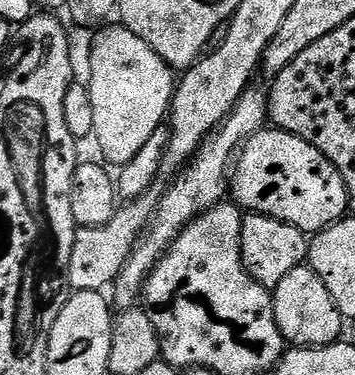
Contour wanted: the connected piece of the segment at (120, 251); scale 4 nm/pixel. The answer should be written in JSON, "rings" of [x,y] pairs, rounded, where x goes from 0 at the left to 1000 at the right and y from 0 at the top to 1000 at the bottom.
{"rings":[[[448,501],[428,504],[363,547],[341,544],[310,584],[310,595],[251,611],[217,608],[208,669],[197,669],[189,757],[214,776],[301,773],[301,760],[307,768],[344,723],[355,691],[366,691],[383,643],[406,624],[417,592],[428,587],[428,573],[439,563],[439,549],[451,544],[454,523]]]}

